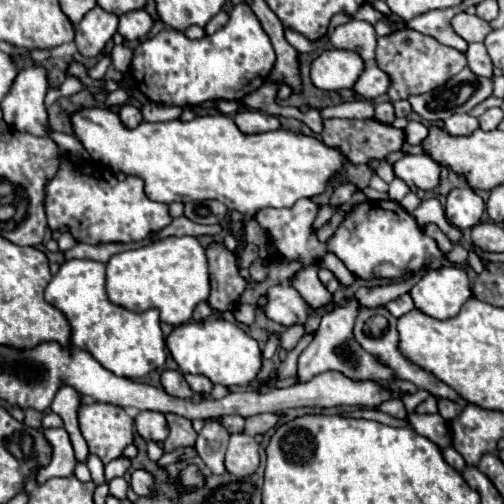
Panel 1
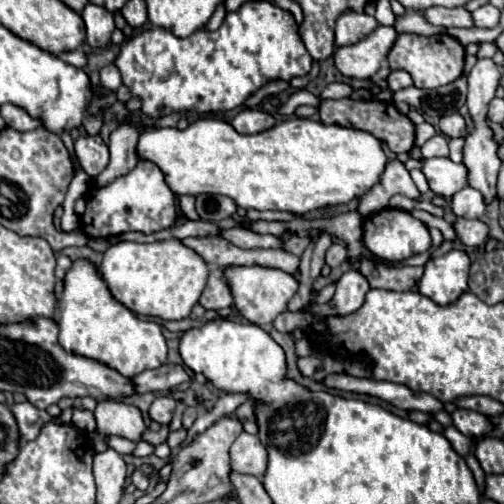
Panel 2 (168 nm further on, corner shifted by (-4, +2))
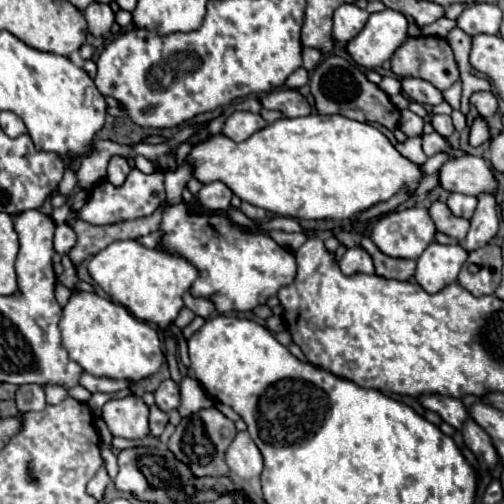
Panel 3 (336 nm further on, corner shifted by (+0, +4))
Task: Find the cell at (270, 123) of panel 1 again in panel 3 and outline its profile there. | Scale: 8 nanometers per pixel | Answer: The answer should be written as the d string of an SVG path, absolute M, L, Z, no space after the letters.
M233 112L225 120L221 134L231 138L231 140L235 140L235 142L243 142L243 140L247 140L249 136L253 136L257 130L261 130L265 126L267 126L267 122L259 114L253 114L253 112Z

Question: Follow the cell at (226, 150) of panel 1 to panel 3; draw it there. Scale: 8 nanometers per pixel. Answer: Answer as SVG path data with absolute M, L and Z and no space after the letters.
M311 114L303 118L279 118L277 122L255 132L249 140L233 142L231 138L217 134L199 142L187 156L193 164L193 174L199 182L209 184L221 180L245 202L289 218L305 220L349 220L351 216L369 210L379 202L387 202L391 196L407 188L413 192L421 180L423 170L419 164L407 160L397 152L389 138L367 122L357 122L345 116Z

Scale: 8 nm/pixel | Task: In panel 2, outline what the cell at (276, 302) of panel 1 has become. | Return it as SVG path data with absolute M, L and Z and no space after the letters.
M237 266L235 268L225 268L225 276L227 276L227 282L229 282L231 292L233 292L235 308L249 322L253 322L257 326L271 324L275 320L275 316L285 312L289 300L293 298L293 294L297 292L297 286L299 286L295 276L285 274L281 270L265 270L265 268L259 268L259 266L253 266L253 268L237 268Z

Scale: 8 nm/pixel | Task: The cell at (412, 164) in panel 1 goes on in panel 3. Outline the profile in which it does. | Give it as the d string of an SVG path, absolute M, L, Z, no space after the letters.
M463 156L447 160L441 166L441 186L449 192L461 194L497 194L497 176L493 168L477 156Z

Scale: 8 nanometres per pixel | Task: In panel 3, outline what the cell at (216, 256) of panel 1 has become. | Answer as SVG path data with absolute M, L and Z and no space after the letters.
M185 292L185 294L183 294L183 302L185 302L185 306L187 306L189 310L193 310L197 316L201 316L201 318L205 318L205 320L215 314L213 302L209 302L209 300L205 300L205 298L193 300L193 296L191 296L189 292Z

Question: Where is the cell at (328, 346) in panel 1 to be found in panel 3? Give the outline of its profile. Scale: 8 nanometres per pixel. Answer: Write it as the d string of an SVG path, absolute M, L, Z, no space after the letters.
M361 246L349 248L349 250L345 252L345 256L341 258L339 266L341 266L341 272L345 272L345 274L355 274L355 272L373 274L373 272L375 272L375 268L373 268L373 260L371 260L369 252L363 250Z

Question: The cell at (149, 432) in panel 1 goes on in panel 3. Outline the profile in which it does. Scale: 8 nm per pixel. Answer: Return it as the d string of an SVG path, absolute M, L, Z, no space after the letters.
M167 378L161 382L161 386L155 390L155 402L163 412L171 412L173 408L179 408L179 386L175 380Z

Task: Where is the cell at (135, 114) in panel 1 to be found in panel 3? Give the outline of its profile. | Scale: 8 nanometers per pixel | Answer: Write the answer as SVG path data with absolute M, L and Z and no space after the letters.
M113 156L113 160L109 162L109 170L107 170L107 180L113 184L113 186L123 186L127 174L129 174L129 164L125 158L121 156Z

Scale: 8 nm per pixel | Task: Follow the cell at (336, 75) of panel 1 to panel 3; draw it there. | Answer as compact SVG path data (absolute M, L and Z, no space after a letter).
M397 10L373 12L365 28L347 44L351 58L365 68L379 68L407 40L407 18Z

